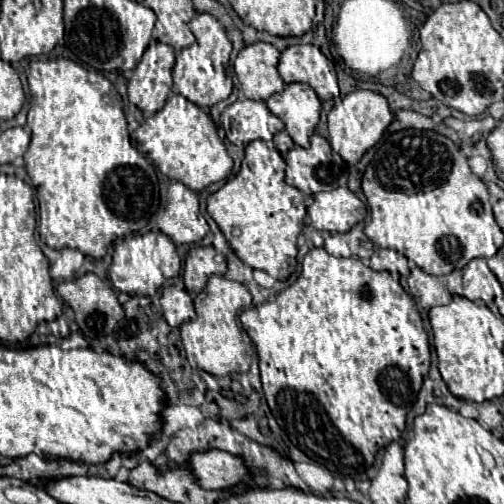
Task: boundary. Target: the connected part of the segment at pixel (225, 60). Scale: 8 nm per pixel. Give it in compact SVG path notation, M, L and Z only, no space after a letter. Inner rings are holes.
M199 13L189 23L195 43L177 53L177 63L173 67L173 93L181 93L185 99L199 107L213 107L215 103L227 99L233 90L230 69L231 41L223 25L209 13Z

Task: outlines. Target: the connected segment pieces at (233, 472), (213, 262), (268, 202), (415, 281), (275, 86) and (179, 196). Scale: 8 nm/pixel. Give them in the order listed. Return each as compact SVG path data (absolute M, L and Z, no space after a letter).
M217 449L193 453L189 457L189 471L205 489L227 489L251 477L241 459Z
M211 245L209 247L191 247L185 259L183 269L183 281L185 289L189 293L201 293L209 275L223 275L227 271L225 257L216 252Z
M253 141L245 147L241 171L207 199L207 213L215 219L235 255L251 269L261 269L277 281L285 281L295 271L297 237L307 215L303 193L289 187L283 177L281 153L269 149L265 141Z
M415 267L407 278L409 294L419 309L429 310L435 305L445 305L453 299L443 279Z
M253 43L239 51L233 67L247 99L265 101L273 93L285 89L283 79L277 73L281 53L271 43Z
M171 181L167 207L157 219L157 225L175 245L199 243L209 231L209 225L199 211L197 195L179 181Z

